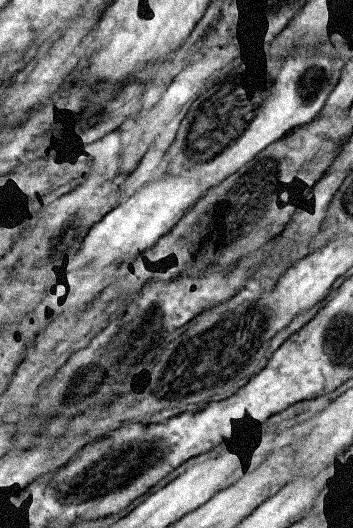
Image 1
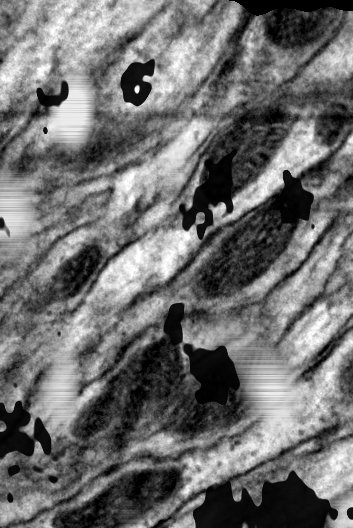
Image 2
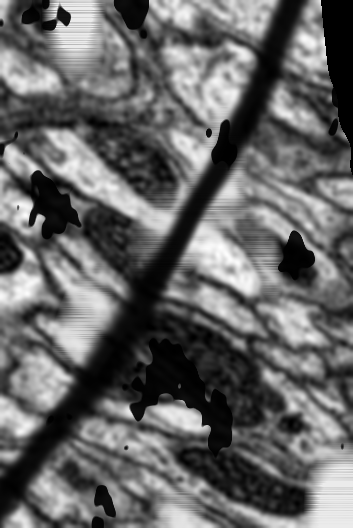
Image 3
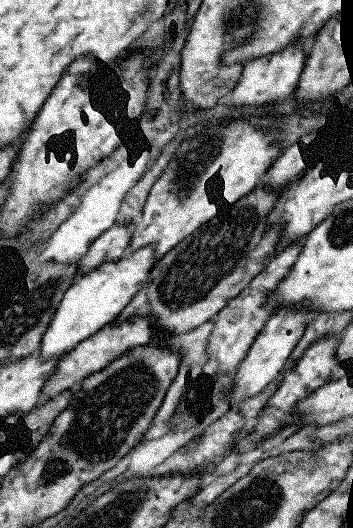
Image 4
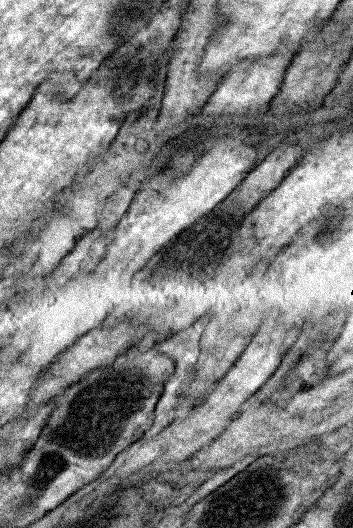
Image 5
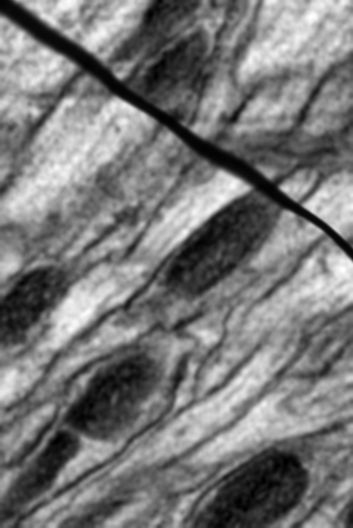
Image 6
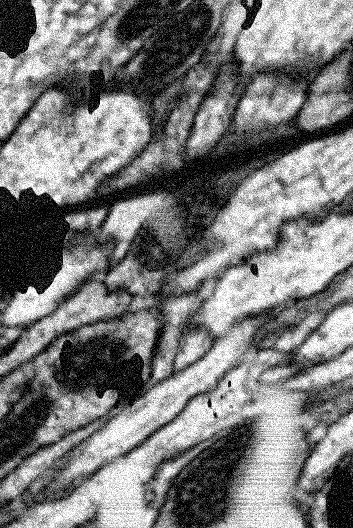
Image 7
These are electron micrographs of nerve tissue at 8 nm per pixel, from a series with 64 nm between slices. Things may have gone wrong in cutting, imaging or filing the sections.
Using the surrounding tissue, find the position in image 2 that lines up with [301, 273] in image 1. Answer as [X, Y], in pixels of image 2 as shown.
[317, 311]

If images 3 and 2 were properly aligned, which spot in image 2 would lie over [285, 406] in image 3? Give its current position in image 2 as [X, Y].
[73, 430]

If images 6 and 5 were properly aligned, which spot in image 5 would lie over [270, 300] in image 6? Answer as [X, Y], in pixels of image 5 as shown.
[242, 315]

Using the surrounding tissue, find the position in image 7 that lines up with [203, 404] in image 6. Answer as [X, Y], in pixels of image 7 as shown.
[185, 374]

